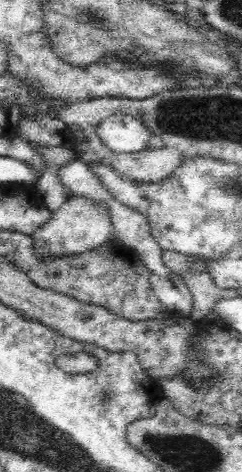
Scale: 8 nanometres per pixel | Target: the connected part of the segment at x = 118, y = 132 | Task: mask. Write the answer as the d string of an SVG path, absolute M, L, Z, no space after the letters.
M122 114L108 115L98 124L96 133L102 145L113 154L166 147L164 142L159 137L155 138L142 122Z

